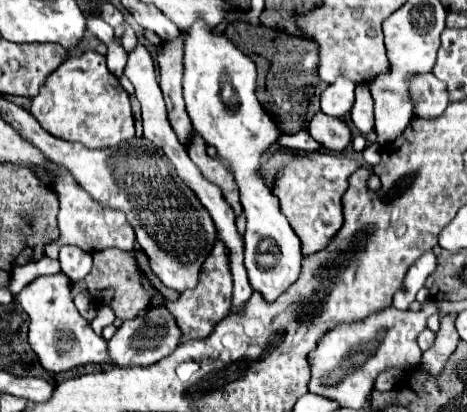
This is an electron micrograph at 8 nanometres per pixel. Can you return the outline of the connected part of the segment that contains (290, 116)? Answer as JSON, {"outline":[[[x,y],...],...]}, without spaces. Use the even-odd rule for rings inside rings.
{"outline":[[[236,22],[230,24],[224,34],[234,40],[236,46],[240,46],[240,50],[244,54],[248,52],[266,52],[270,66],[274,66],[268,72],[268,82],[266,82],[266,92],[268,92],[268,100],[264,100],[264,108],[270,110],[270,114],[274,116],[276,126],[280,128],[282,134],[296,134],[304,128],[306,120],[308,120],[308,96],[306,96],[306,88],[316,86],[320,82],[318,78],[318,70],[316,70],[316,62],[318,62],[318,54],[316,54],[316,44],[312,44],[308,38],[294,38],[288,36],[280,30],[272,30],[266,26],[252,26],[248,22]],[[306,72],[306,74],[304,74]],[[282,102],[284,102],[284,112],[282,112]]]}

